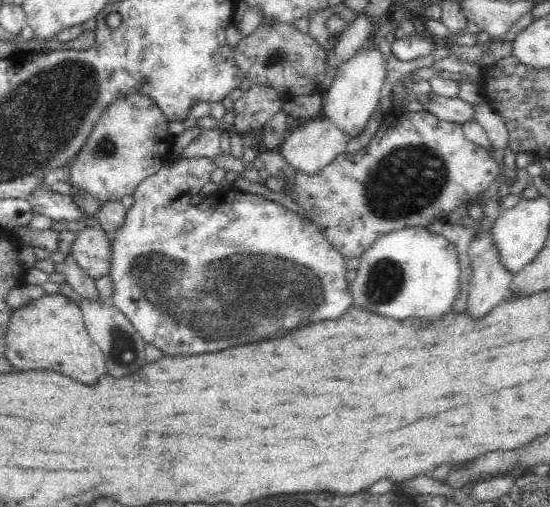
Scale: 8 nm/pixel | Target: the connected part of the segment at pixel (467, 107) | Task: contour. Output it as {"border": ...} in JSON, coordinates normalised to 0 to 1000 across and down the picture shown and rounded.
{"border":[[[782,183],[782,197],[771,207],[775,219],[807,239],[840,243],[860,235],[860,207],[838,193],[807,191]]]}

